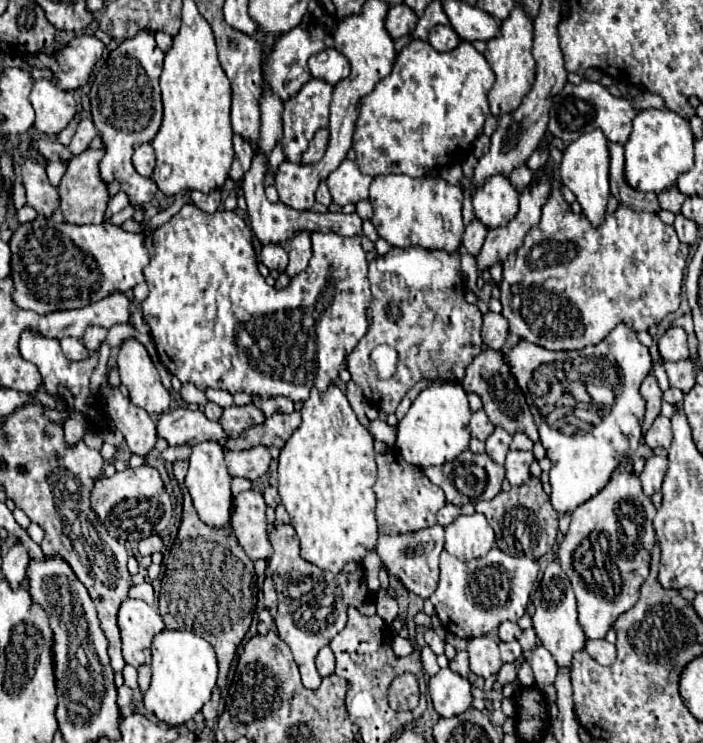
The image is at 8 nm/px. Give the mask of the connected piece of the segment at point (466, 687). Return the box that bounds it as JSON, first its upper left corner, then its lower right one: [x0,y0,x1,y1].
[429,668,473,718]

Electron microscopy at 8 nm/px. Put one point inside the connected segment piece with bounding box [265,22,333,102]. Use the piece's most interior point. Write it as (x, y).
(295, 47)

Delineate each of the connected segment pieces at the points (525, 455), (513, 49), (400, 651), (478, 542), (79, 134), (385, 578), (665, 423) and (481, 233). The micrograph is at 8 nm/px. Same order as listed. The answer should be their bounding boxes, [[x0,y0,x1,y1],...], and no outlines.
[[505,452,535,486],[485,6,535,118],[393,636,413,656],[445,514,495,562],[67,118,99,156],[375,569,399,625],[645,416,671,448],[463,220,487,256]]

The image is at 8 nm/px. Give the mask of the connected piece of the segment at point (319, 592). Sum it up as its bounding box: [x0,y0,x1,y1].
[267,524,375,690]

